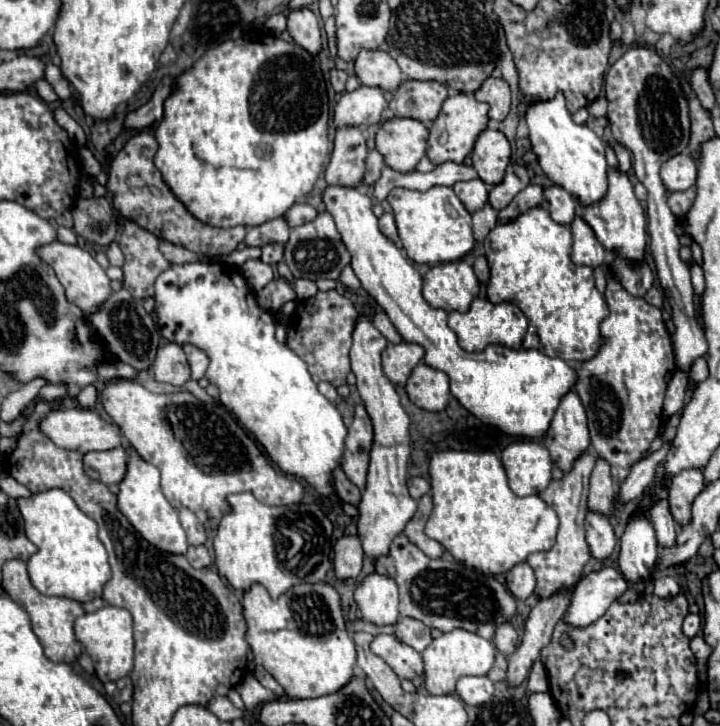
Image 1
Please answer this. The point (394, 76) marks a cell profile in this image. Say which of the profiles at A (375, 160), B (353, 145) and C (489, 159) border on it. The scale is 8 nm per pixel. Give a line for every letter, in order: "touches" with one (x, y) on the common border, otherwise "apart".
A: apart
B: apart
C: apart

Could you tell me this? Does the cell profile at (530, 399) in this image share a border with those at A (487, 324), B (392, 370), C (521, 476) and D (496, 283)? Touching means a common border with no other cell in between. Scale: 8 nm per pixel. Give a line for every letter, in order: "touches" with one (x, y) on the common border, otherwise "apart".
A: touches (478, 350)
B: touches (417, 344)
C: touches (528, 438)
D: touches (550, 355)

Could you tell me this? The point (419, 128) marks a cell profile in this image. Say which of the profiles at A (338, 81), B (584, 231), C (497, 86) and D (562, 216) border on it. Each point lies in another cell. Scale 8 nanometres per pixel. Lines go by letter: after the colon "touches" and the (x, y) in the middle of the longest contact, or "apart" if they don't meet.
A: apart
B: apart
C: apart
D: apart

